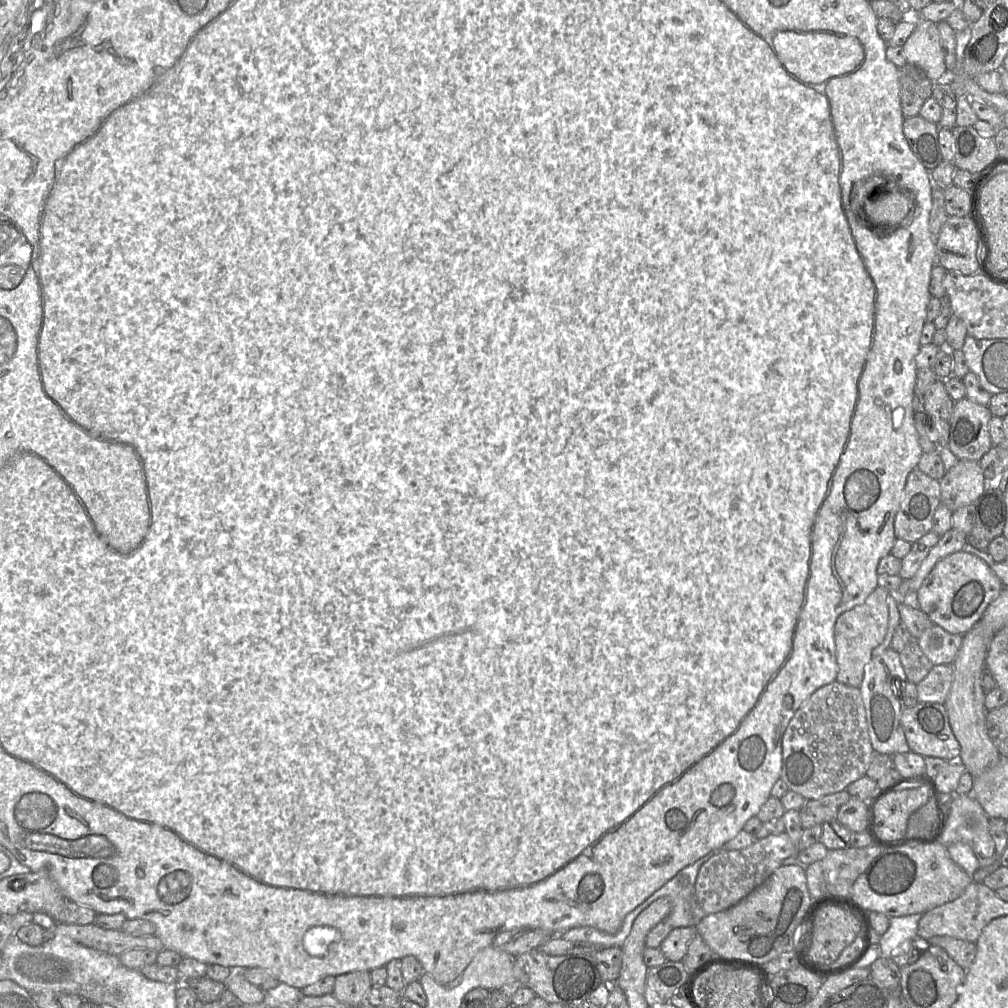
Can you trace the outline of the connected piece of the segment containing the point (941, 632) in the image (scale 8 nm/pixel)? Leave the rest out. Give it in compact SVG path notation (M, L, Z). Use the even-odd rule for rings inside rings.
M933 623L916 641L933 665L952 664L962 645L963 635L951 634Z

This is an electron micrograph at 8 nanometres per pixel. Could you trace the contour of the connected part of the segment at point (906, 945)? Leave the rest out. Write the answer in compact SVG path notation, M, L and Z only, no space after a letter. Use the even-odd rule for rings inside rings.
M916 913L890 918L889 928L880 938L880 958L892 958L896 949L909 953L911 946L914 946L913 941L922 939L918 936L921 917L921 913Z

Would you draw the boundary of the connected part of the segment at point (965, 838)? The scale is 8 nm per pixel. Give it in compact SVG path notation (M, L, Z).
M972 790L965 794L954 794L947 824L939 842L946 847L955 842L968 843L980 867L994 862L995 843L989 831L989 816L972 797Z

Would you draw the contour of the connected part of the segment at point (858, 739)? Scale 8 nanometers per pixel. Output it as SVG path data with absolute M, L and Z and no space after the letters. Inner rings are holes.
M836 680L814 692L790 720L782 738L781 779L806 800L819 799L865 776L874 753L860 688Z

